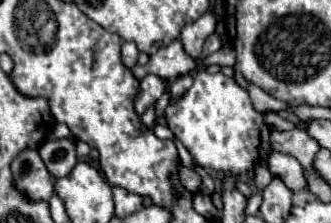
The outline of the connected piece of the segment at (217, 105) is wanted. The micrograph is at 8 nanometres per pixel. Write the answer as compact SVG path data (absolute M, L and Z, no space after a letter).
M199 69L193 77L193 85L179 99L169 101L165 117L173 135L201 167L223 173L247 173L255 163L265 161L271 151L269 127L263 123L263 115L253 109L247 91L223 73Z

